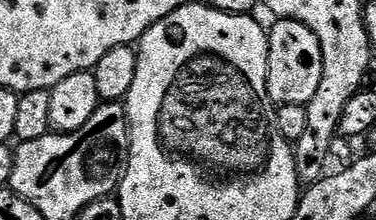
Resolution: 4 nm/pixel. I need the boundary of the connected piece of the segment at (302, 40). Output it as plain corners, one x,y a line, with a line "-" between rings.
280,19
267,35
269,67
267,68
267,96
276,106
307,105
321,87
323,56
321,43
305,23

